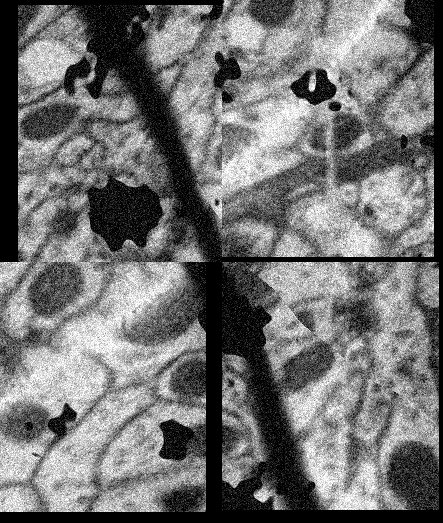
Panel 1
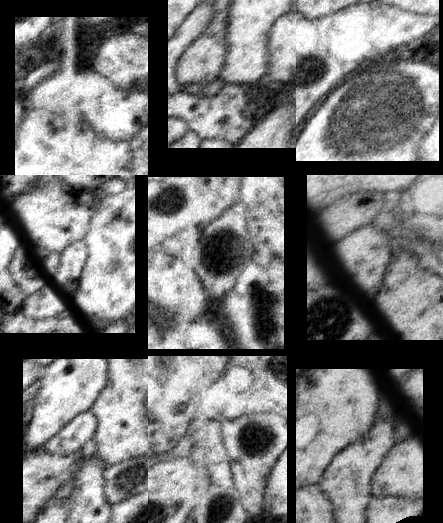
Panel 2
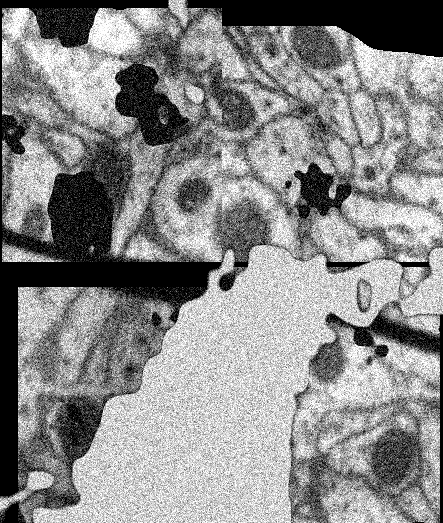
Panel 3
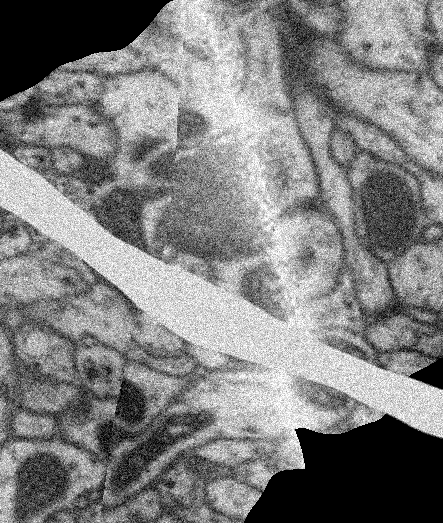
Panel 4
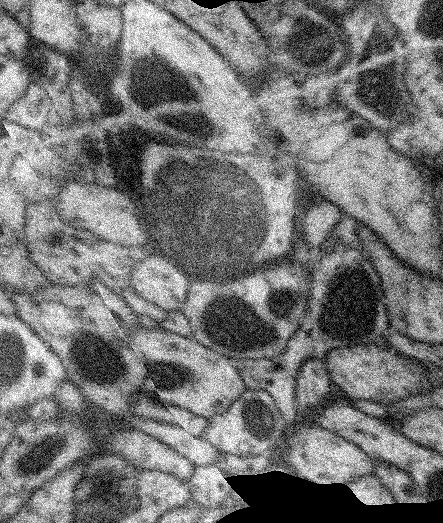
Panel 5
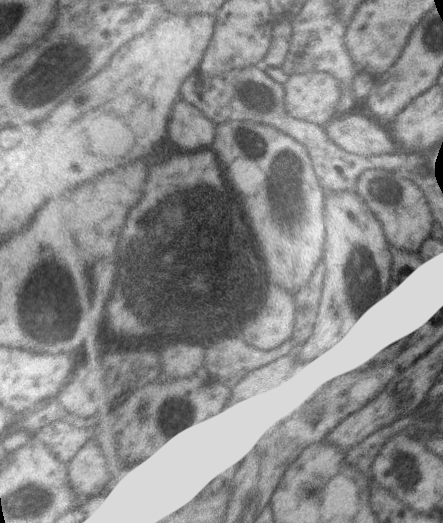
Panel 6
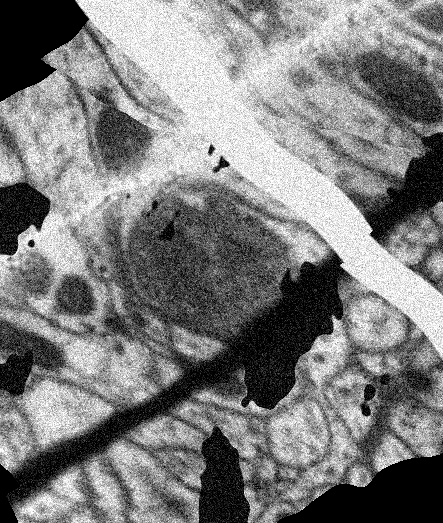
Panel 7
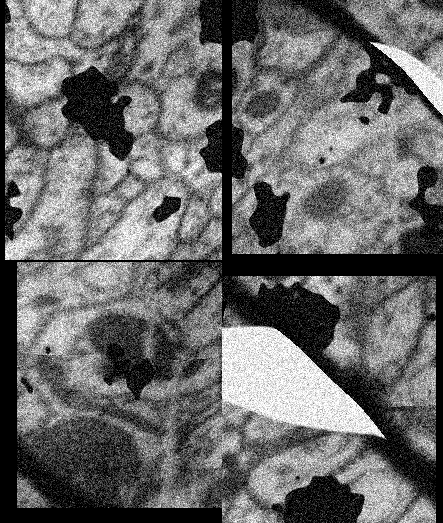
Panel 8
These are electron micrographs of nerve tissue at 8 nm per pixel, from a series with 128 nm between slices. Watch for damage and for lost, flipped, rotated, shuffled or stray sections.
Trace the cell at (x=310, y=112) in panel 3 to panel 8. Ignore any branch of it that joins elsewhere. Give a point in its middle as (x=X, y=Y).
(x=51, y=3)

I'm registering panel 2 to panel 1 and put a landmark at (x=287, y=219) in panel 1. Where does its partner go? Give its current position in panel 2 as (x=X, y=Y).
(x=23, y=107)

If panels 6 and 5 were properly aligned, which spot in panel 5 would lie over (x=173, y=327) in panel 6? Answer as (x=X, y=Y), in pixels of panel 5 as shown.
(x=142, y=208)

